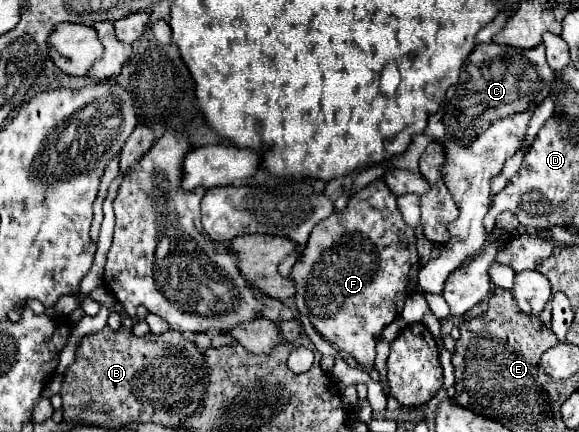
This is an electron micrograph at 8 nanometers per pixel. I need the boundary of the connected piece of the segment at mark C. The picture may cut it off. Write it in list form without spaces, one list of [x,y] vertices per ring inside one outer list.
[[[482,43],[466,59],[466,65],[460,73],[458,83],[448,89],[444,101],[440,103],[440,109],[428,117],[424,135],[428,135],[430,139],[444,145],[446,159],[444,159],[444,169],[442,169],[442,181],[448,187],[452,199],[456,201],[460,215],[456,221],[446,225],[450,239],[448,239],[448,243],[444,243],[440,247],[440,255],[436,259],[428,261],[426,267],[422,267],[418,273],[418,285],[424,291],[442,293],[448,275],[482,251],[482,245],[486,241],[482,219],[490,207],[490,179],[494,175],[498,175],[504,161],[520,149],[520,143],[524,139],[524,133],[526,133],[526,127],[528,127],[528,121],[530,121],[534,109],[548,97],[548,83],[552,83],[552,77],[554,77],[554,71],[546,63],[544,45],[534,47],[534,49],[516,49],[516,47],[508,47],[508,45]]]

